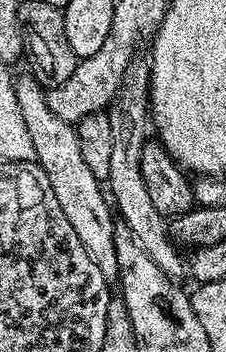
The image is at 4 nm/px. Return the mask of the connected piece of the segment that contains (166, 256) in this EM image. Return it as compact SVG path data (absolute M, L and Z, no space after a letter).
M138 61L131 62L130 70L124 73L118 93L108 108L112 125L112 169L108 180L108 191L121 222L128 225L134 240L146 250L152 261L156 261L156 265L160 265L163 271L170 273L173 272L173 267L178 267L181 263L183 266L184 259L178 256L176 251L178 249L171 240L167 220L152 206L152 200L148 198L144 173L140 169L142 150L148 141L146 127L148 131L149 98L150 72L144 69L143 64L141 67Z

